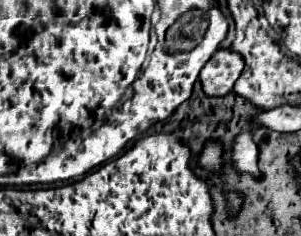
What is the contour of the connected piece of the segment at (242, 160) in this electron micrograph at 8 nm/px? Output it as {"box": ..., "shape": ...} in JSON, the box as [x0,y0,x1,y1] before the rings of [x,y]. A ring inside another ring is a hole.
{"box":[231,130,258,176],"shape":[[[250,130],[245,131],[235,139],[231,161],[239,171],[247,171],[253,176],[258,176],[258,154],[258,147],[253,143],[252,132]]]}

